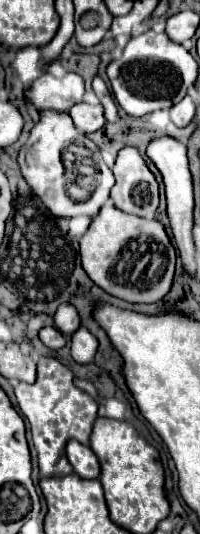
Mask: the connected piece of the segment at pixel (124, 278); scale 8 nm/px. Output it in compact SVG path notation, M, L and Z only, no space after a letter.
M106 202L92 220L88 232L80 238L82 266L90 280L108 294L126 302L158 302L170 288L176 270L174 246L158 220L124 214L112 202Z

